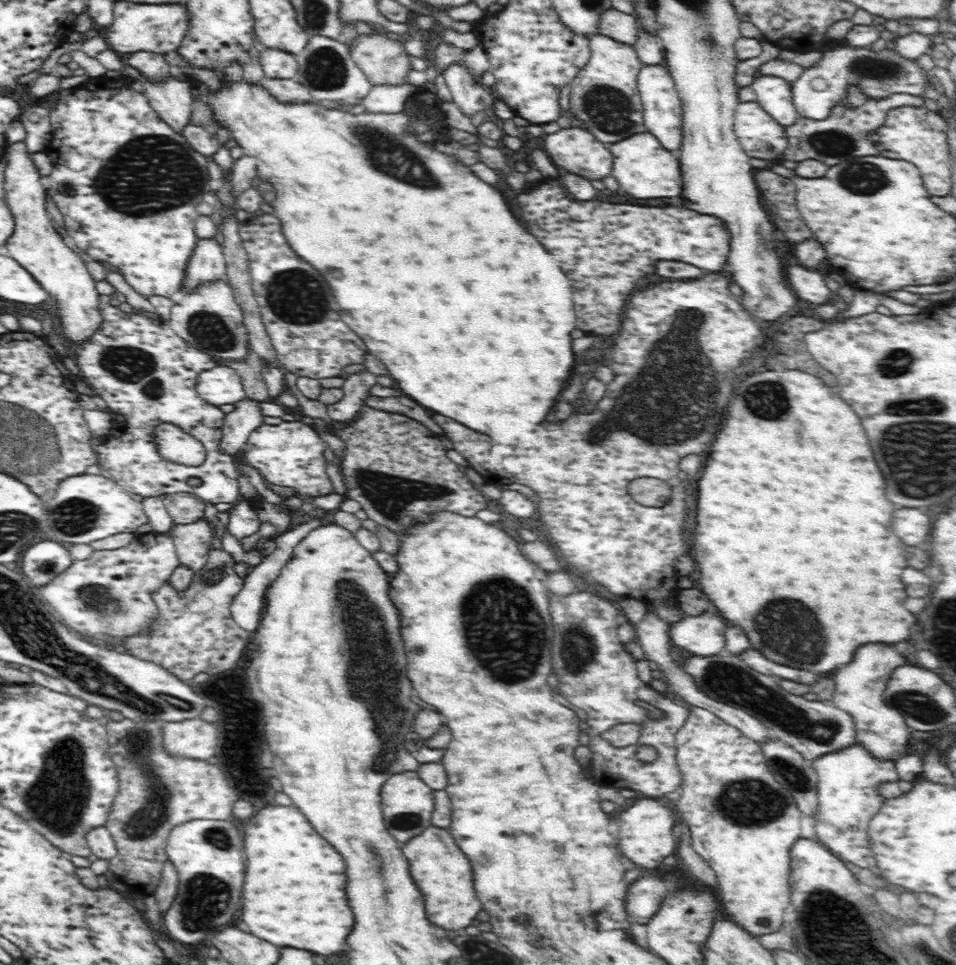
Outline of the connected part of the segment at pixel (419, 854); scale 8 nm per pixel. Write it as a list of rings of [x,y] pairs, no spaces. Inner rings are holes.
[[[430,826],[419,836],[401,844],[401,849],[410,862],[410,874],[424,896],[428,920],[440,928],[454,932],[471,926],[476,914],[482,910],[482,904],[478,902],[474,892],[470,860],[456,846],[449,830]]]

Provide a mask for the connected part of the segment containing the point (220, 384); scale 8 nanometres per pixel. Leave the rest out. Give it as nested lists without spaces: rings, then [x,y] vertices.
[[[219,362],[214,368],[205,370],[197,376],[196,391],[198,391],[201,399],[215,407],[224,406],[224,404],[234,404],[246,397],[241,376],[233,368],[224,366]]]

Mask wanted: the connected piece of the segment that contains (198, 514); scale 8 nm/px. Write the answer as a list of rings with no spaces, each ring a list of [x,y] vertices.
[[[177,492],[161,498],[174,524],[188,524],[204,517],[205,502],[195,494]]]

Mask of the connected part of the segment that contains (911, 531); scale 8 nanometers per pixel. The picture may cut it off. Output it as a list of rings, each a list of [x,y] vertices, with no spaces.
[[[900,508],[892,518],[894,532],[902,538],[904,544],[916,546],[922,544],[930,536],[930,518],[922,514],[918,508]]]

